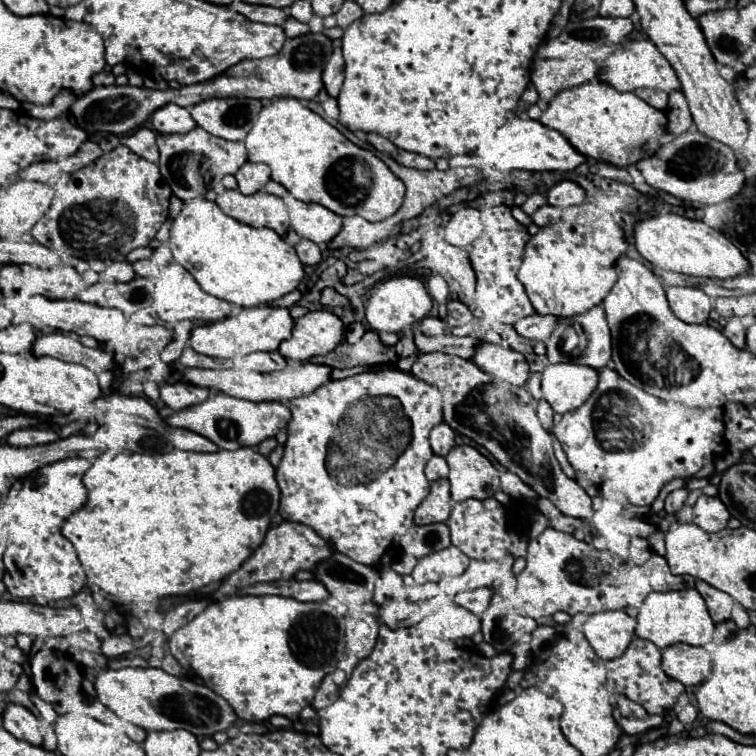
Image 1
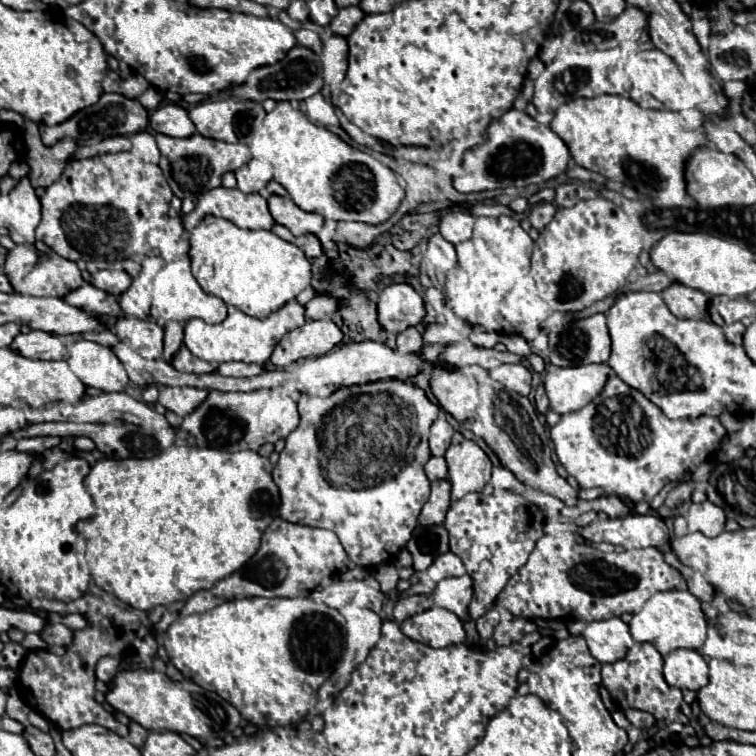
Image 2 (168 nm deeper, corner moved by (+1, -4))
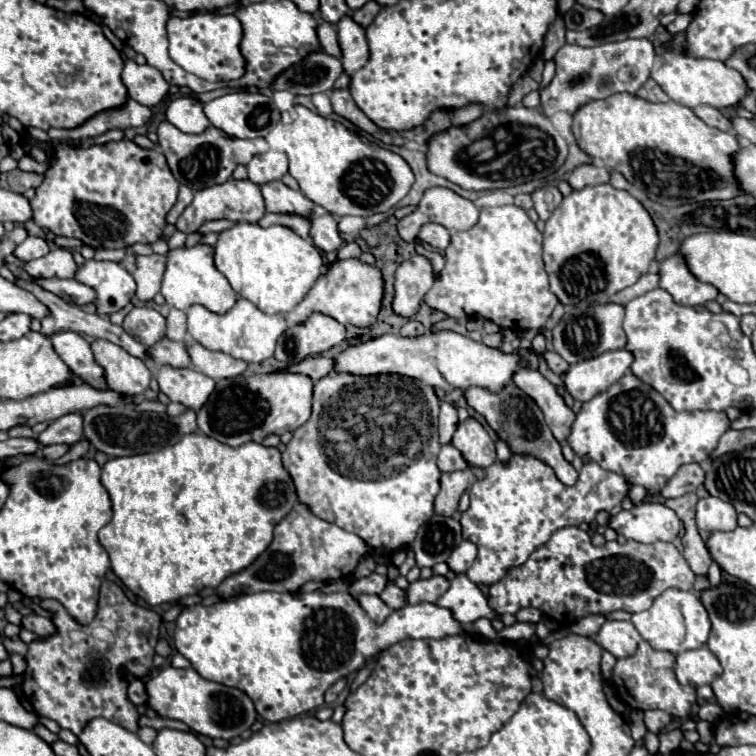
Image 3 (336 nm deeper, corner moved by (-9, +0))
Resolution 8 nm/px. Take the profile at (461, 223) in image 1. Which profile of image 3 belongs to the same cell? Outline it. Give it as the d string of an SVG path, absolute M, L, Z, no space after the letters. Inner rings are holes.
M430 187L414 213L398 221L398 233L406 243L414 243L420 225L432 221L444 225L448 231L464 231L476 223L480 209L446 187Z

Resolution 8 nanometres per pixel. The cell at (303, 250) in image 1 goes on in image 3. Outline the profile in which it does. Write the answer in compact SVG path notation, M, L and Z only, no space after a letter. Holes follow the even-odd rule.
M322 215L322 217L314 217L312 219L312 229L310 229L310 237L314 241L314 245L326 253L338 251L342 245L342 237L338 233L338 221L332 215Z

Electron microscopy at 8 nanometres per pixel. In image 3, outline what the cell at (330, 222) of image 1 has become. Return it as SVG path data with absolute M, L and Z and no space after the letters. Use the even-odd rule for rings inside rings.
M270 181L260 185L266 211L272 213L312 213L312 201L300 191L286 187L282 181Z

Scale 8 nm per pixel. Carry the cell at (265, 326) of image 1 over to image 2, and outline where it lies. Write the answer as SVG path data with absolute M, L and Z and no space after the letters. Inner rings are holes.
M288 301L278 311L270 313L266 319L254 319L244 315L242 311L230 307L228 317L218 325L208 325L202 319L190 319L184 323L184 345L188 351L208 363L220 365L228 361L244 361L244 363L266 363L276 347L276 343L296 327L304 325L304 309L296 301Z

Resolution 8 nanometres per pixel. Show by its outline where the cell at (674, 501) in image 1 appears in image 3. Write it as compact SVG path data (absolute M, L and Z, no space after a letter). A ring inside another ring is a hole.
M690 463L690 465L682 465L678 469L678 473L666 483L666 487L662 489L664 497L680 497L688 491L696 491L696 487L704 481L704 471L700 469L698 463Z

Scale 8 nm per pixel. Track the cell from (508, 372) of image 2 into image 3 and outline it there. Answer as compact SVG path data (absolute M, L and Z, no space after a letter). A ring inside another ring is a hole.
M520 369L516 373L514 383L536 401L536 405L542 409L546 417L546 425L554 433L554 437L564 443L570 435L570 427L576 419L574 411L564 403L562 395L556 391L556 387L540 375L540 371L534 369Z

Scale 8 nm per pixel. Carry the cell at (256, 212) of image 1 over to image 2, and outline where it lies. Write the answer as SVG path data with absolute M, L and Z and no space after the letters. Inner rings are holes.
M216 187L198 197L196 209L184 217L186 227L198 225L202 217L222 217L240 229L272 229L274 219L268 211L268 201L258 193L242 193L240 189Z

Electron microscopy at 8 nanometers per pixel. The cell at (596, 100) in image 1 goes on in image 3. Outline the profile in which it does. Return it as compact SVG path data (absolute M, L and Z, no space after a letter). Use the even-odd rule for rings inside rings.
M616 93L606 101L596 101L576 111L572 131L582 151L620 171L632 187L666 207L744 195L734 175L738 137L706 125L692 109L680 103L668 101L658 105L630 93Z

